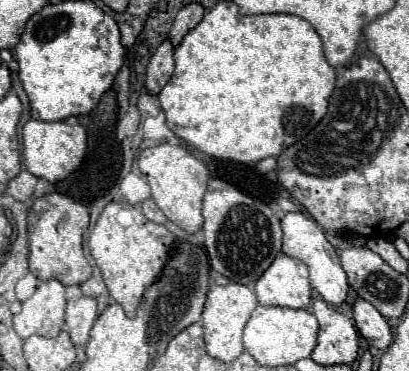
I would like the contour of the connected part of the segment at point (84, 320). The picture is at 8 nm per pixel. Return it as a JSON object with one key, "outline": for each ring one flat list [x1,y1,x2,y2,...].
{"outline":[[94,297,70,299,66,305,66,327,74,345,86,345,90,329,98,317,98,303]]}

